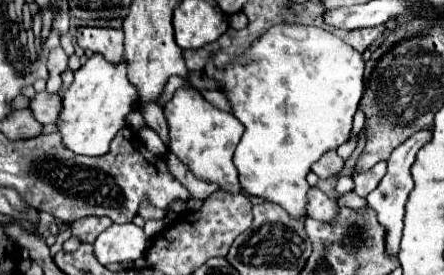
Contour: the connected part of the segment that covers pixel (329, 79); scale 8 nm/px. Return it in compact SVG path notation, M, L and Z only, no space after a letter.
M306 25L270 27L260 39L256 39L256 43L252 43L252 49L246 55L228 63L224 69L214 69L212 77L222 83L222 89L232 103L232 113L246 127L234 151L234 165L240 173L242 189L250 195L278 203L292 219L306 217L310 189L306 173L322 153L348 141L352 117L364 91L364 69L366 61L362 53L354 51L326 29Z

